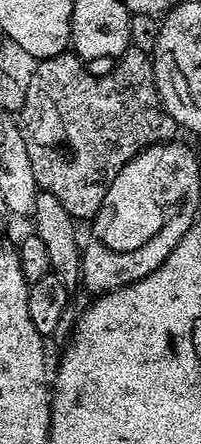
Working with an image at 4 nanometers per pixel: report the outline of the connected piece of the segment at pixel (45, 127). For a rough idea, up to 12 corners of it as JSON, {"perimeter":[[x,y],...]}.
{"perimeter":[[152,55],[100,78],[36,61],[21,129],[36,184],[94,219],[117,174],[176,137]]}

